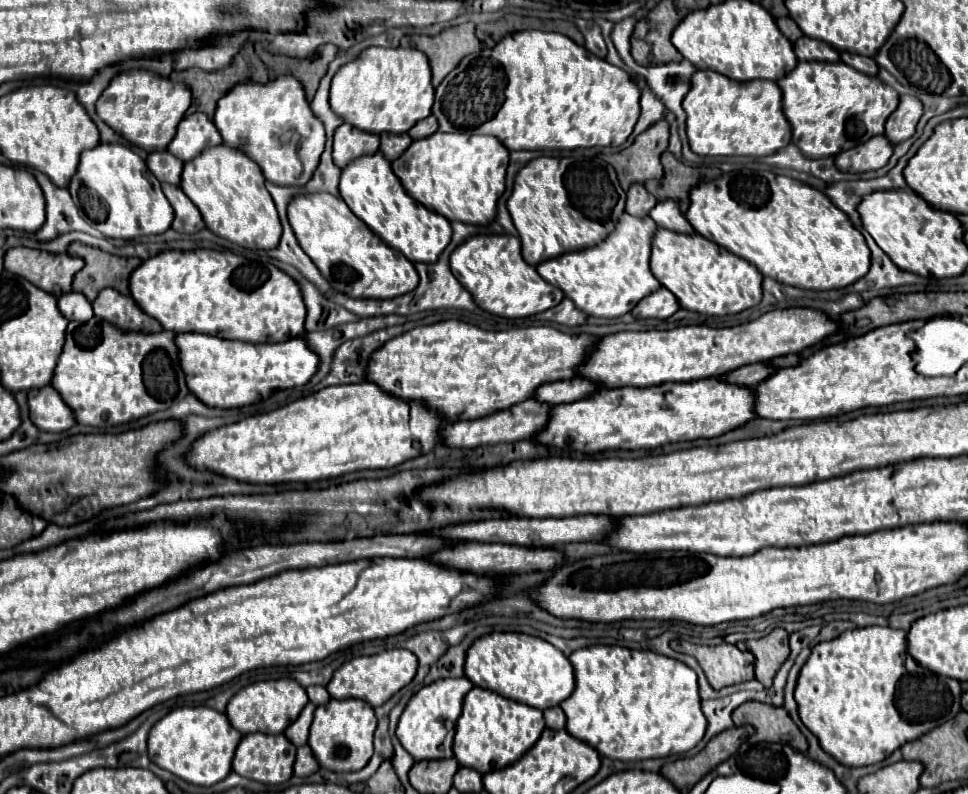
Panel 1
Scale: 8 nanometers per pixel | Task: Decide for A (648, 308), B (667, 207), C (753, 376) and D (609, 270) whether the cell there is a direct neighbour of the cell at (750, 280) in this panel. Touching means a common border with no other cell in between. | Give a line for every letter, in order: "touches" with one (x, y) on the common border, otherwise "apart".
A: touches (673, 294)
B: touches (675, 231)
C: apart
D: touches (649, 259)

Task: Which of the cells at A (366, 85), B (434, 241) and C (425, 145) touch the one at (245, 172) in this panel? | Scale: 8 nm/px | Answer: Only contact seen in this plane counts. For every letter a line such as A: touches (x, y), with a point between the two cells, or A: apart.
A: apart
B: apart
C: apart

